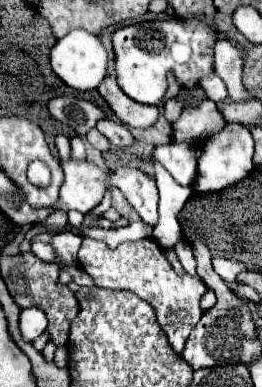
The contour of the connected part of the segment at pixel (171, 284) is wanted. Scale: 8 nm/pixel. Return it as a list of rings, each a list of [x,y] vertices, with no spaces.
[[[84,238],[78,250],[78,264],[92,276],[98,288],[128,290],[134,292],[138,298],[146,300],[154,308],[158,324],[166,332],[170,346],[174,348],[176,354],[182,354],[192,328],[202,318],[200,298],[206,292],[206,286],[204,282],[192,278],[190,274],[178,276],[156,240],[146,238],[138,242],[122,242],[112,250],[106,242]]]

